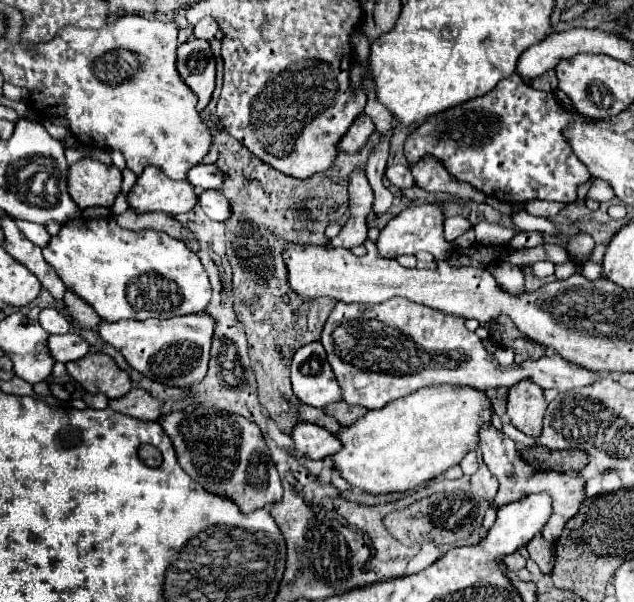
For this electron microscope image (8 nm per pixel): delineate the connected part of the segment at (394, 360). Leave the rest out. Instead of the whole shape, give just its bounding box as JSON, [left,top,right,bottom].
[320,298,598,410]

